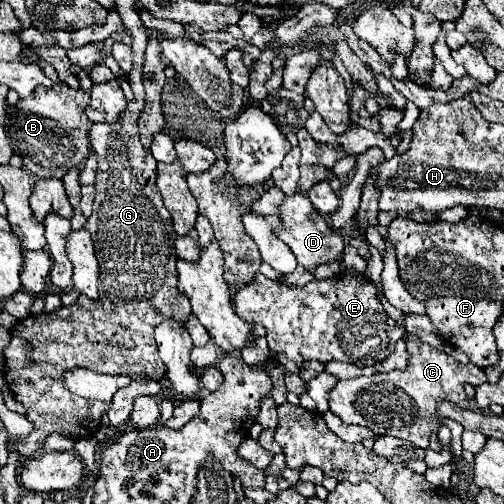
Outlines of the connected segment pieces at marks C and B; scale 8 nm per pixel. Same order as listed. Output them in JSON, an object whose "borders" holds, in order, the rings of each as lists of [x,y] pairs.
{"borders":[[[[404,335],[404,341],[410,355],[406,369],[338,381],[338,385],[328,393],[328,405],[330,411],[344,423],[364,425],[376,435],[392,435],[398,439],[406,439],[420,449],[428,449],[430,433],[436,433],[442,421],[436,409],[438,401],[450,401],[460,409],[470,409],[468,397],[464,395],[464,385],[470,383],[476,387],[486,381],[486,375],[478,365],[462,365],[442,349],[430,347],[428,343],[420,341],[420,337],[416,335]]],[[[54,83],[52,87],[36,87],[32,97],[20,99],[14,107],[6,103],[6,135],[12,151],[22,157],[32,175],[62,179],[68,169],[84,163],[90,149],[88,119],[84,115],[88,101],[88,93]]]]}

